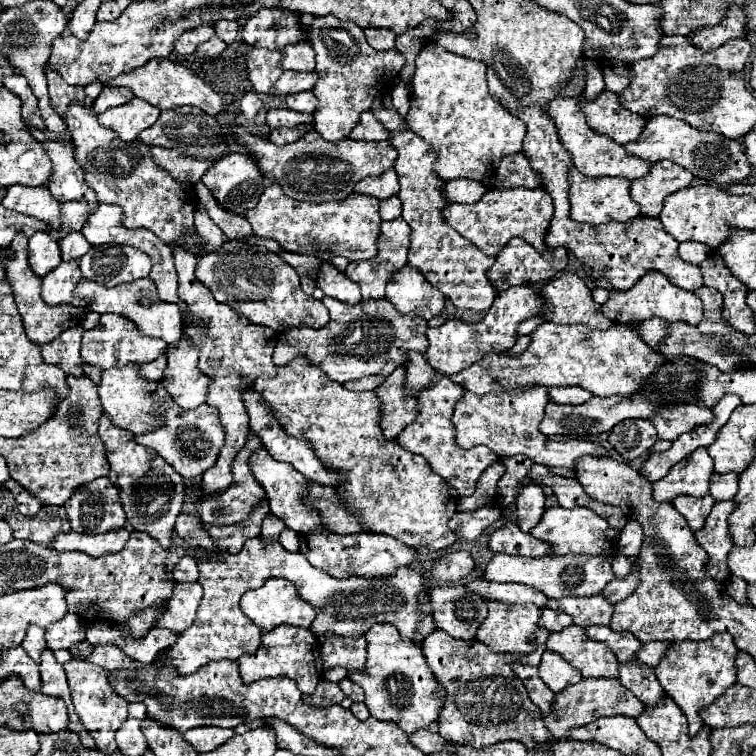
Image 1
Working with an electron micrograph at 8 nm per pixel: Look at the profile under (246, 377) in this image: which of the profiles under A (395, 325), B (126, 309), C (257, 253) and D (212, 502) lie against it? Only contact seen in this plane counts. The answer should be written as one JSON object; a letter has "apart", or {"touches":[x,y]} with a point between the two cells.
{"A":{"touches":[272,352]},"B":{"touches":[181,326]},"C":{"touches":[228,304]},"D":{"touches":[230,469]}}

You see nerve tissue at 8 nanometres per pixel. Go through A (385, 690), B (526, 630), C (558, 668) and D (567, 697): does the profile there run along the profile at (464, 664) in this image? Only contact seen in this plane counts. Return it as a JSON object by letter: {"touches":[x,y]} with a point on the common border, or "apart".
{"A":{"touches":[428,664]},"B":{"touches":[506,652]},"C":{"touches":[541,657]},"D":{"touches":[545,726]}}

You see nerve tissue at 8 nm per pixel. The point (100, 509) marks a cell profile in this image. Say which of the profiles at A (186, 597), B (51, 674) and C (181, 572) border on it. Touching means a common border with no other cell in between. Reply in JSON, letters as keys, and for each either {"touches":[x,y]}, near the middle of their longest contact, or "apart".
{"A":"apart","B":"apart","C":"apart"}

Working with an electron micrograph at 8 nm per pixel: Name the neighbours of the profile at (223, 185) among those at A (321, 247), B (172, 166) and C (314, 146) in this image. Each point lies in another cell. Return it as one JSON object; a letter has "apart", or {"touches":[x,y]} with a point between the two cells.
{"A":{"touches":[256,203]},"B":{"touches":[205,170]},"C":{"touches":[256,164]}}

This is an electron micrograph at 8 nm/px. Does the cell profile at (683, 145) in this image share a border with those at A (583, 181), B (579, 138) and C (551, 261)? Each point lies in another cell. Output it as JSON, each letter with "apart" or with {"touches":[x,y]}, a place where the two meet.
{"A":"apart","B":{"touches":[636,156]},"C":"apart"}

